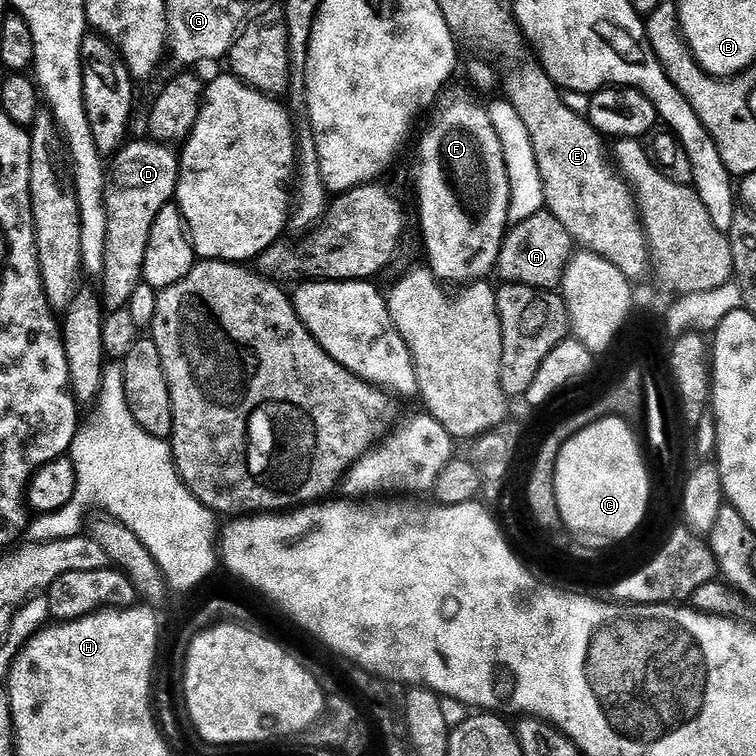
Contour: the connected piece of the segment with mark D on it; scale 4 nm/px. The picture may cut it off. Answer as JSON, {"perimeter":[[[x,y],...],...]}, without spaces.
{"perimeter":[[[151,138],[125,143],[115,153],[116,165],[110,168],[108,187],[109,238],[107,264],[104,270],[104,296],[109,309],[127,309],[135,288],[142,283],[144,259],[150,234],[158,214],[167,204],[173,203],[180,184],[180,164],[168,164],[168,149],[152,152],[157,141]]]}

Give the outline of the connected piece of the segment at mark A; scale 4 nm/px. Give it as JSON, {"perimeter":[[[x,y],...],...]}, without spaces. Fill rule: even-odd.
{"perimeter":[[[545,210],[509,227],[500,251],[498,276],[505,284],[556,290],[563,285],[564,271],[573,255],[574,241],[570,230],[566,230],[566,226],[562,226],[556,216]]]}

